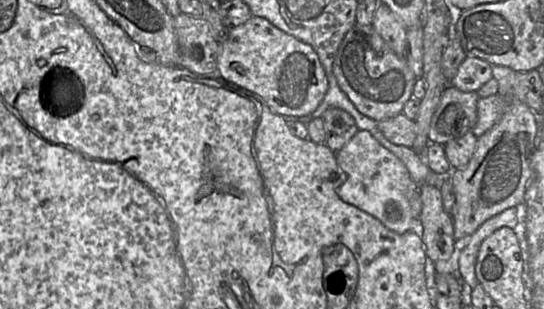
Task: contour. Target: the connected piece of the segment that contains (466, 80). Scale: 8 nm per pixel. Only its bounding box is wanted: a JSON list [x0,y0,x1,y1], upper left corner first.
[449,57,492,92]

